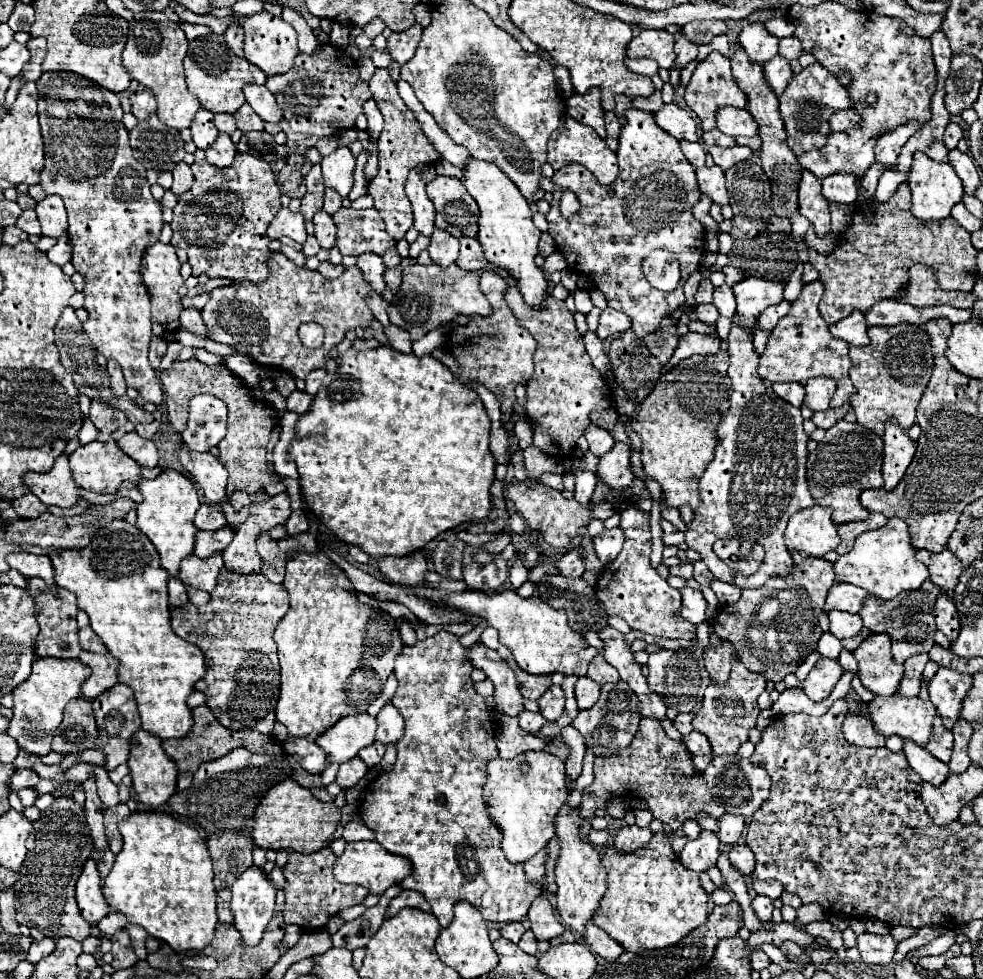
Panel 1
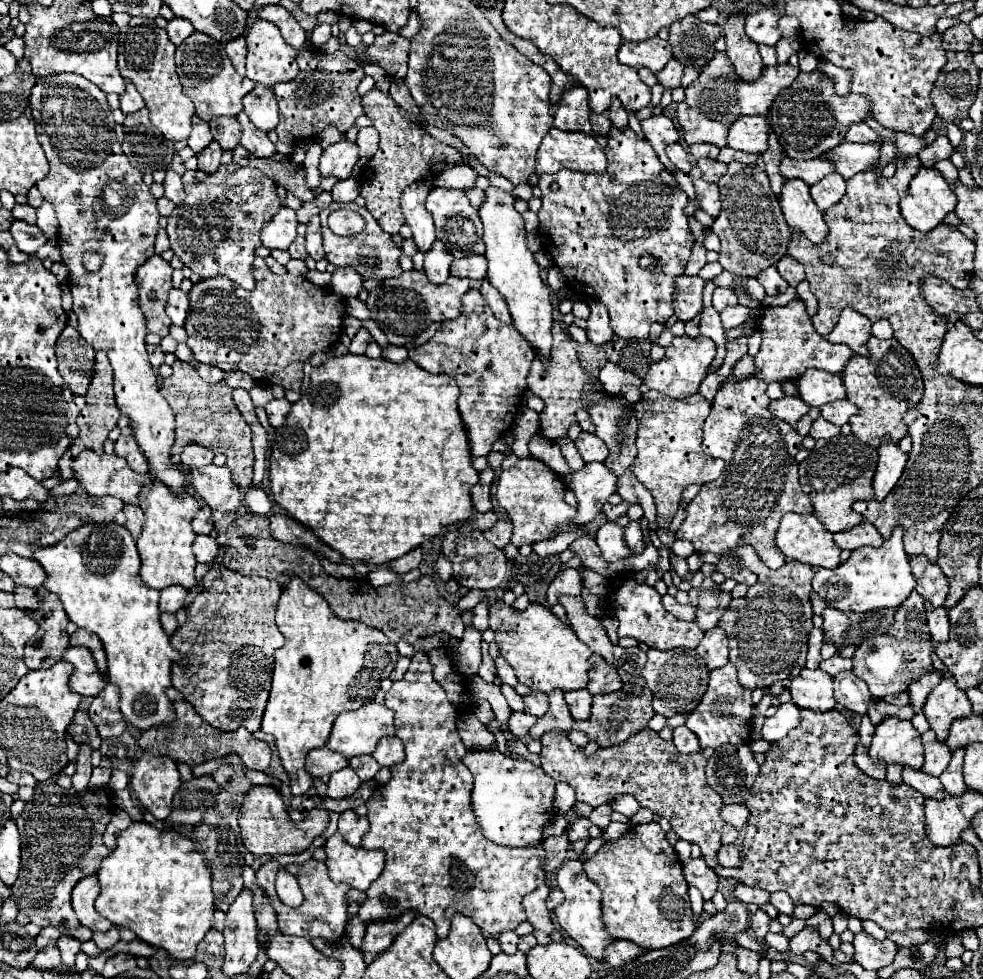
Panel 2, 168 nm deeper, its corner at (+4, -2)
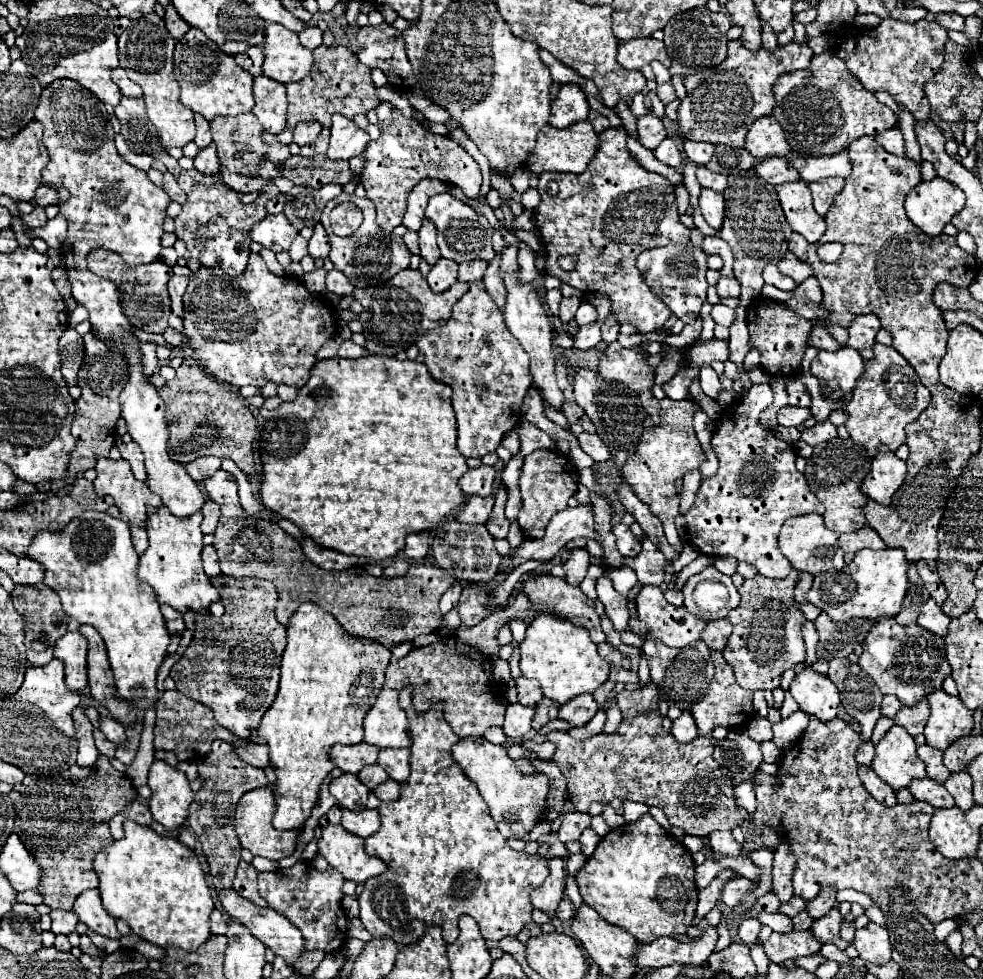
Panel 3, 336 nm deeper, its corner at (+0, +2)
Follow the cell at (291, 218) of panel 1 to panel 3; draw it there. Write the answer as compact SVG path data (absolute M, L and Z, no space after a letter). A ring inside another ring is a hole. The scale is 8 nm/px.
M269 214L263 218L263 222L251 228L251 240L271 248L273 252L289 250L295 236L297 230L289 224L289 220L283 214L275 214L275 216Z

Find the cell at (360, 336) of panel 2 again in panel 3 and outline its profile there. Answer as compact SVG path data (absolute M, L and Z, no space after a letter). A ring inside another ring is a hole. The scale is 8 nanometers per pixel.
M345 340L345 342L341 344L341 348L337 350L337 356L343 356L343 358L359 358L359 356L363 356L363 354L365 354L363 346L353 344L351 340Z

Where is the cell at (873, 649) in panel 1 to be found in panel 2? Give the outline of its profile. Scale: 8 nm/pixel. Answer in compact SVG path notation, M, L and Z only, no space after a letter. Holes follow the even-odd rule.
M883 634L883 636L877 636L877 638L867 640L857 646L857 650L853 654L853 674L857 678L861 678L863 682L867 682L873 698L881 700L889 694L905 692L913 680L917 680L921 674L929 672L933 668L931 652L933 652L931 642L901 642L899 644L889 634Z

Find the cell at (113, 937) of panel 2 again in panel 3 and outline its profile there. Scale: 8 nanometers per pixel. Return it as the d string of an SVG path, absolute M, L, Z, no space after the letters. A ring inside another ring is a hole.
M87 930L87 936L91 938L91 942L97 946L97 950L105 952L105 954L111 954L115 950L119 950L119 940L109 940L109 938L103 938L101 934L95 934L93 930Z

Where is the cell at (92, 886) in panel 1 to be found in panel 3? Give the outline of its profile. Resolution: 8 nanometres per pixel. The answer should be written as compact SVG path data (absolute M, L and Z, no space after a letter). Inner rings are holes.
M87 890L83 892L77 900L75 900L75 906L73 910L77 912L79 920L83 924L87 924L91 930L99 932L101 936L105 938L115 938L119 940L121 934L115 930L115 918L109 916L101 904L101 898L99 898L99 890Z

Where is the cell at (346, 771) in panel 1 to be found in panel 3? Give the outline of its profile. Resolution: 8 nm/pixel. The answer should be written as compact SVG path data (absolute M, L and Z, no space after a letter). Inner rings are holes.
M343 774L339 778L335 778L329 784L329 792L337 798L339 806L347 808L347 810L365 810L367 804L367 786L363 786L359 782L359 778L355 774Z

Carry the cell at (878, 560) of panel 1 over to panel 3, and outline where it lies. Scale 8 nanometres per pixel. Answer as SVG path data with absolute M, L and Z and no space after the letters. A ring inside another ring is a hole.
M885 548L885 550L859 550L855 560L845 566L845 570L831 570L825 574L815 576L811 590L807 592L805 600L819 610L827 612L833 622L847 622L851 618L893 618L899 614L905 592L907 592L907 560L905 552L899 548Z

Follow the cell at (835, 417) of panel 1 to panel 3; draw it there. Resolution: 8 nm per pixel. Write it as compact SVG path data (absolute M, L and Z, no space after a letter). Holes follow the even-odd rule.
M825 420L821 424L815 424L813 428L803 430L801 440L805 440L809 446L817 446L821 442L827 442L827 440L835 438L835 436L837 436L837 428L829 420Z

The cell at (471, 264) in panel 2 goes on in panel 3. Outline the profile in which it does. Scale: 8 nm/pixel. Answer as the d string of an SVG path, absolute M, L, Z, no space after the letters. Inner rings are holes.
M471 260L471 262L463 262L459 264L459 282L477 282L483 278L485 274L485 268L487 268L487 262L483 260Z

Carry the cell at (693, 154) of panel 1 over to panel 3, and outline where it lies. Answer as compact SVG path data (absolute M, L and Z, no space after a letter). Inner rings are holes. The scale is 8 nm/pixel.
M665 138L659 144L659 148L655 150L655 156L659 162L673 166L673 168L681 168L681 164L683 164L683 152L677 148L675 140L671 140L671 138Z

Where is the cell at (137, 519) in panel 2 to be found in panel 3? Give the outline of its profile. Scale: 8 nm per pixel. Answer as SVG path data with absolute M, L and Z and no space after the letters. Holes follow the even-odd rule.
M131 526L131 536L133 536L133 546L135 546L135 552L141 556L141 554L147 550L147 532L145 532L143 528Z

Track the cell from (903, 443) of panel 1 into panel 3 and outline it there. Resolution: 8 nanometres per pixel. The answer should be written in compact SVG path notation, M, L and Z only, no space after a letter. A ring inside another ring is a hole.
M879 452L871 462L871 472L863 480L863 494L883 506L891 504L891 496L899 490L907 474L907 466L893 452Z

